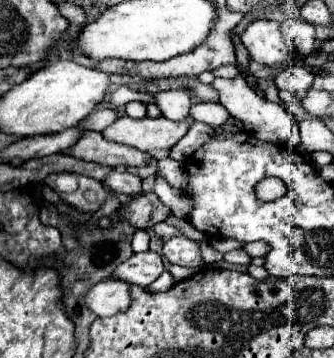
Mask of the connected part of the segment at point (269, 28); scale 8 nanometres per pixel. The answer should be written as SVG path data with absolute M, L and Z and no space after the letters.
M257 19L245 27L241 41L251 59L263 65L275 65L289 59L289 49L281 35L281 25L269 19Z

